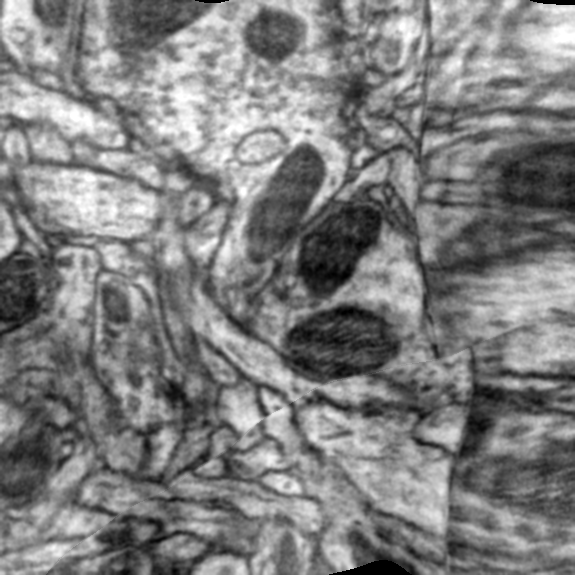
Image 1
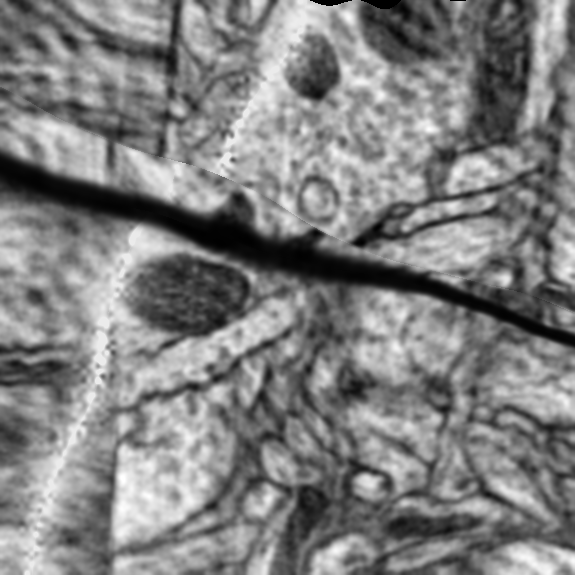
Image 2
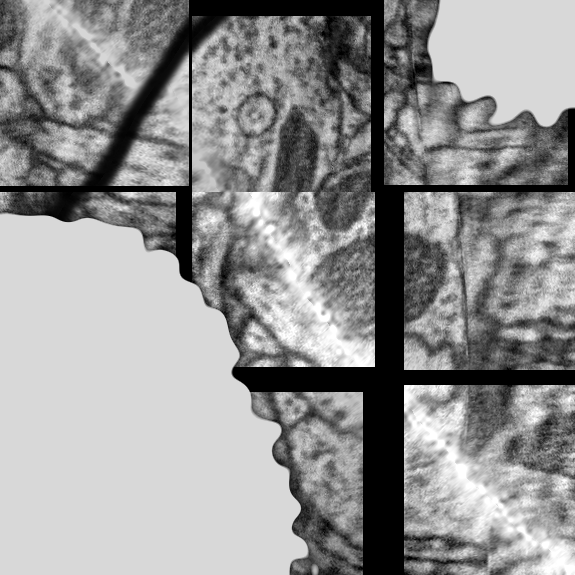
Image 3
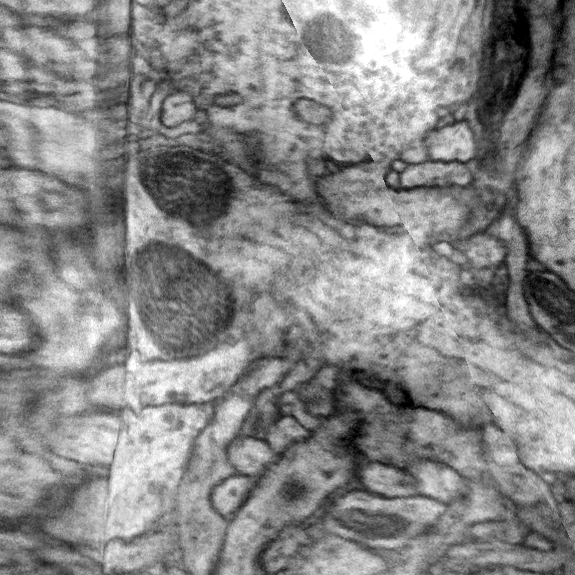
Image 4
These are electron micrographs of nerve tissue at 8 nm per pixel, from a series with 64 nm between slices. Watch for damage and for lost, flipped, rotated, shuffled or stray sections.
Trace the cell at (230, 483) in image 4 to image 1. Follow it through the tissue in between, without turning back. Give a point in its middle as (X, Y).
(281, 482)

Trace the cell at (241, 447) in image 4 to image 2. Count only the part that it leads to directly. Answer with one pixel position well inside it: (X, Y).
(277, 462)

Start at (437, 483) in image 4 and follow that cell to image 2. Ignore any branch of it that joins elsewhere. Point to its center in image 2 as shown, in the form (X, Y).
(403, 471)

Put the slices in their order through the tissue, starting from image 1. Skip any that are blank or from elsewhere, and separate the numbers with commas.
1, 3, 2, 4

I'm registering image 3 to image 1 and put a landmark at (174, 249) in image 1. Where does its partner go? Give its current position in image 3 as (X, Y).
(212, 214)

